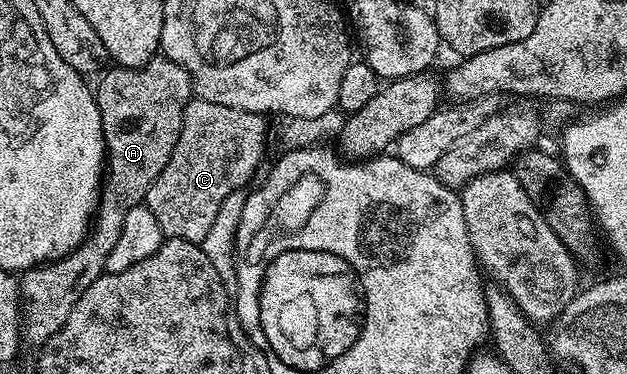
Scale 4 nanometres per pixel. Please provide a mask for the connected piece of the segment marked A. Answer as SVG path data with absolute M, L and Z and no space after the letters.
M162 56L150 58L137 68L111 68L93 93L101 112L105 173L90 231L83 243L64 258L45 262L18 275L21 338L34 348L42 347L55 335L56 329L69 320L69 312L73 304L77 304L81 292L105 273L105 263L121 237L126 214L144 205L153 180L157 180L161 168L165 168L169 156L173 156L177 136L181 136L185 108L193 97L189 72L185 72L181 64L173 64L173 60Z

